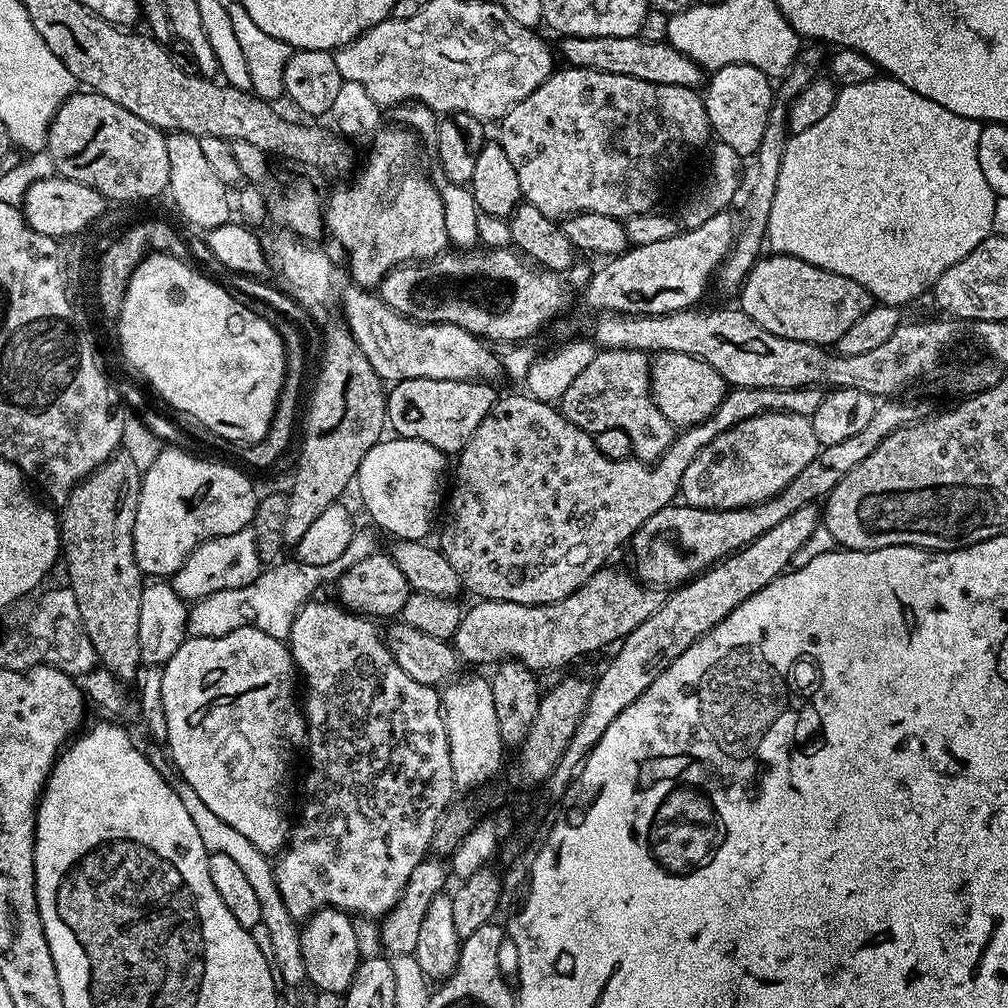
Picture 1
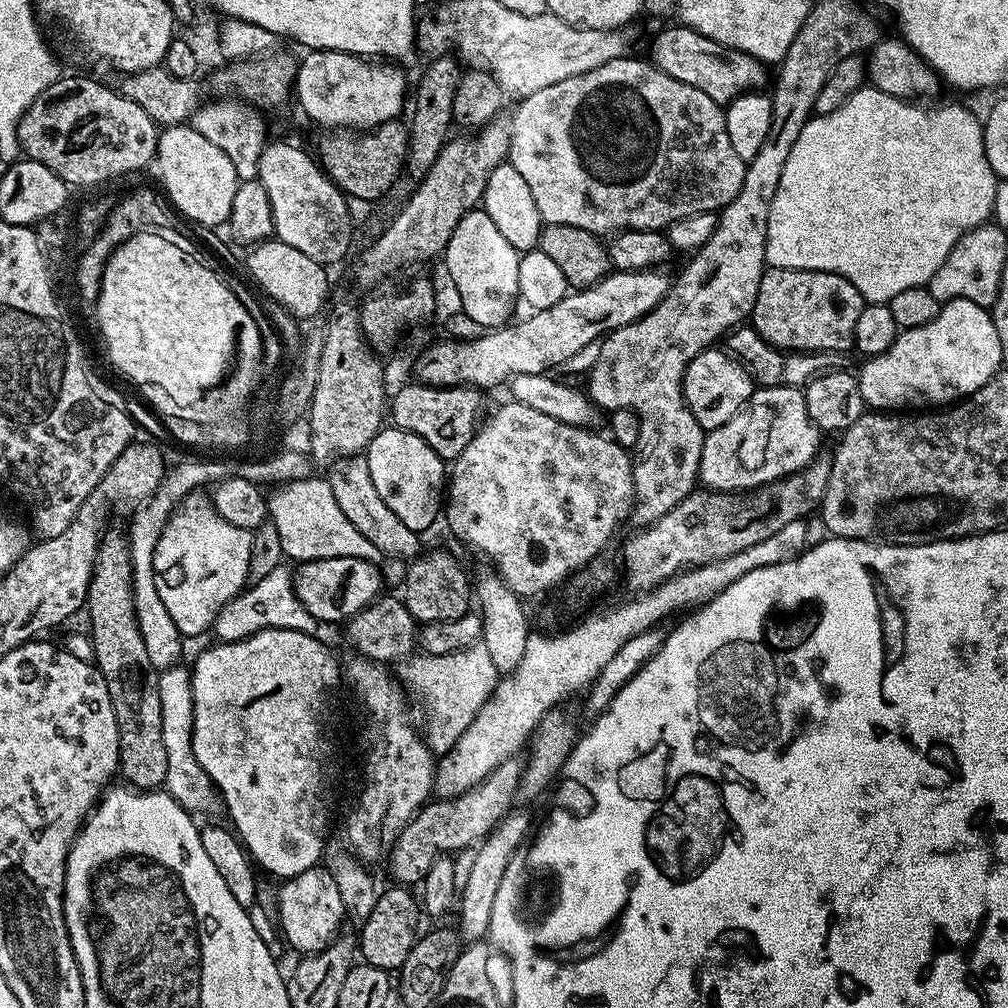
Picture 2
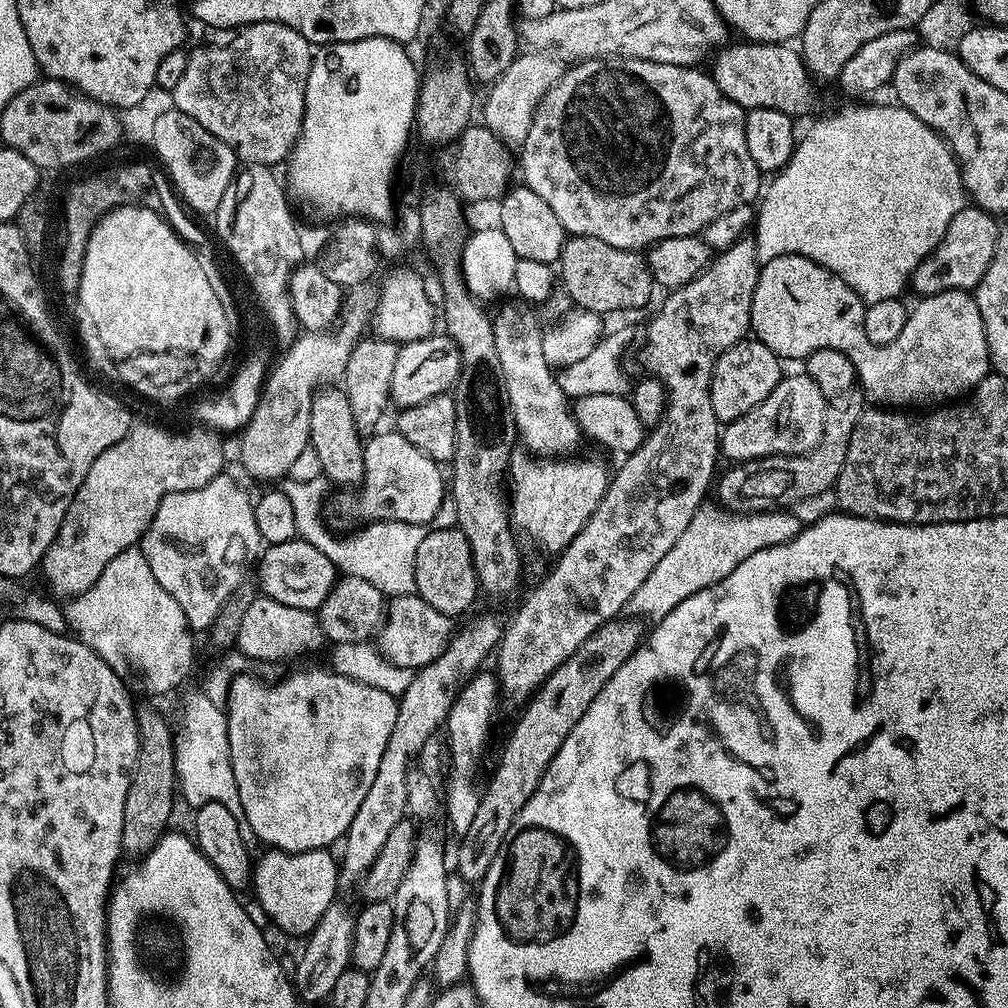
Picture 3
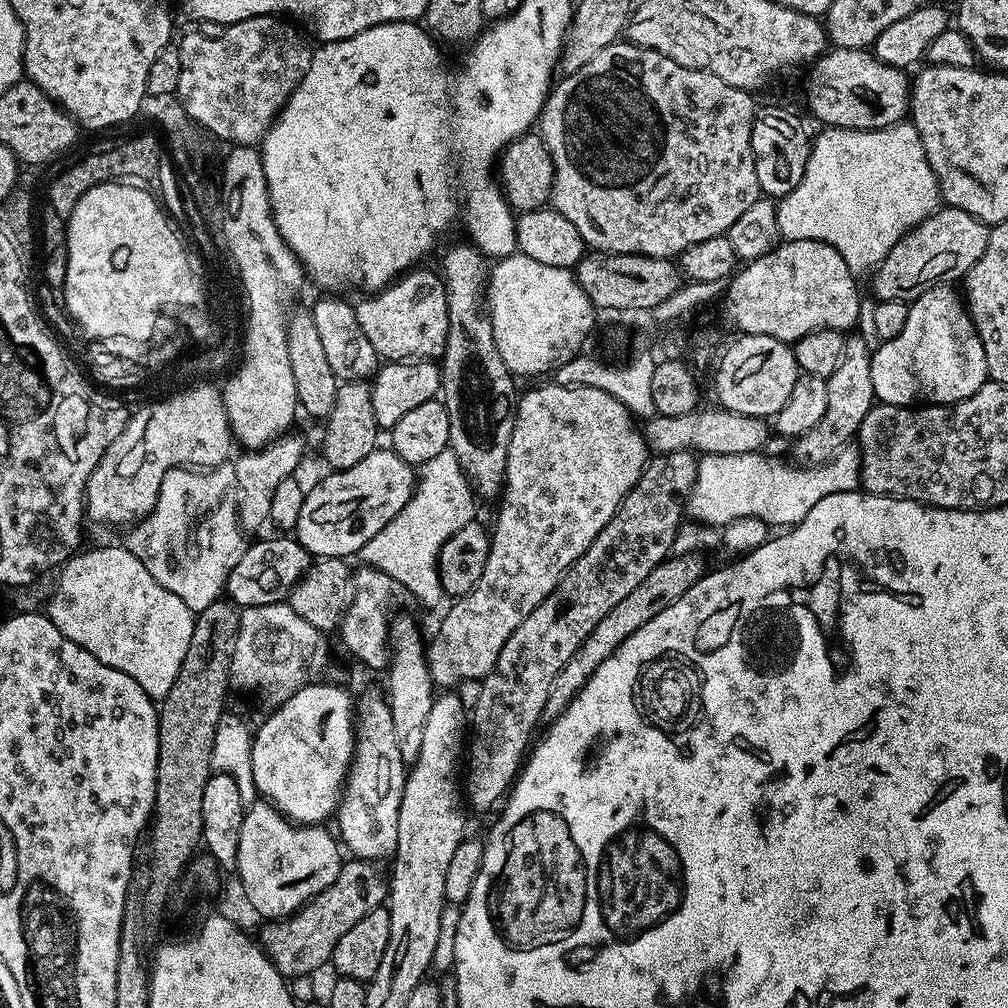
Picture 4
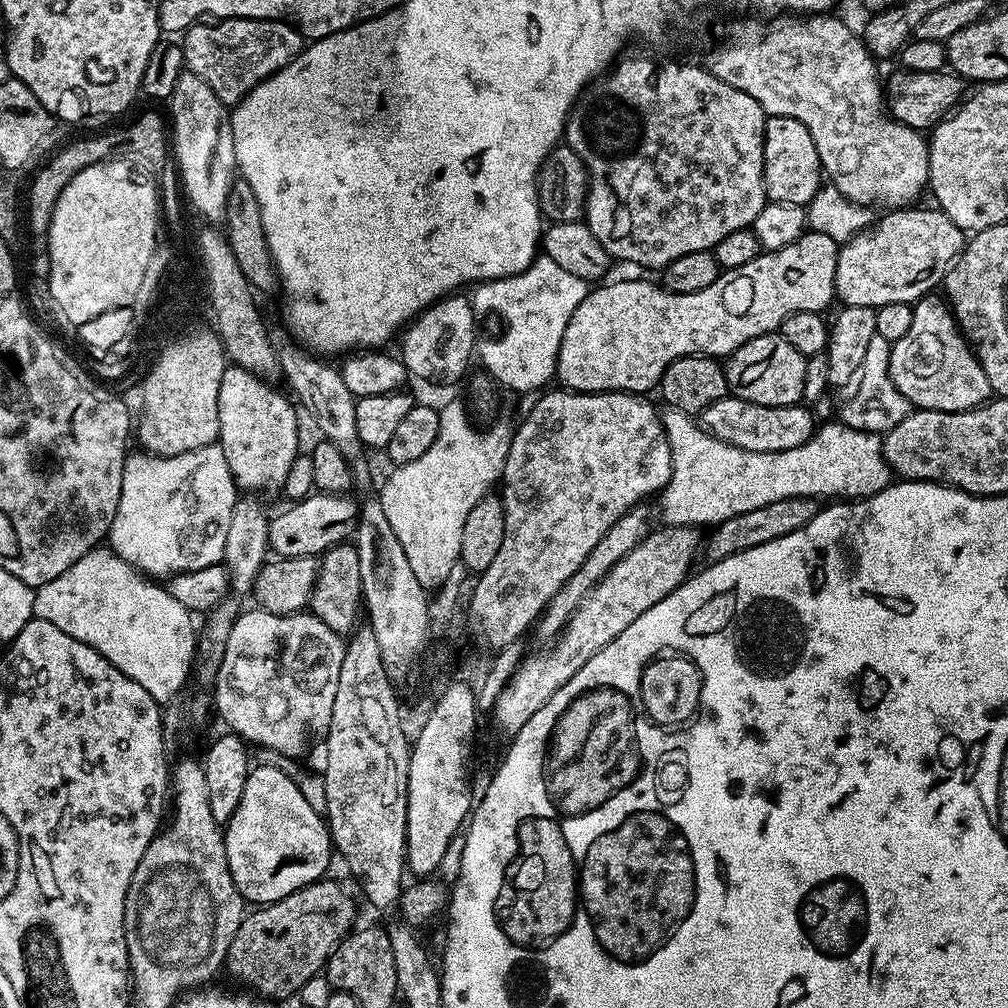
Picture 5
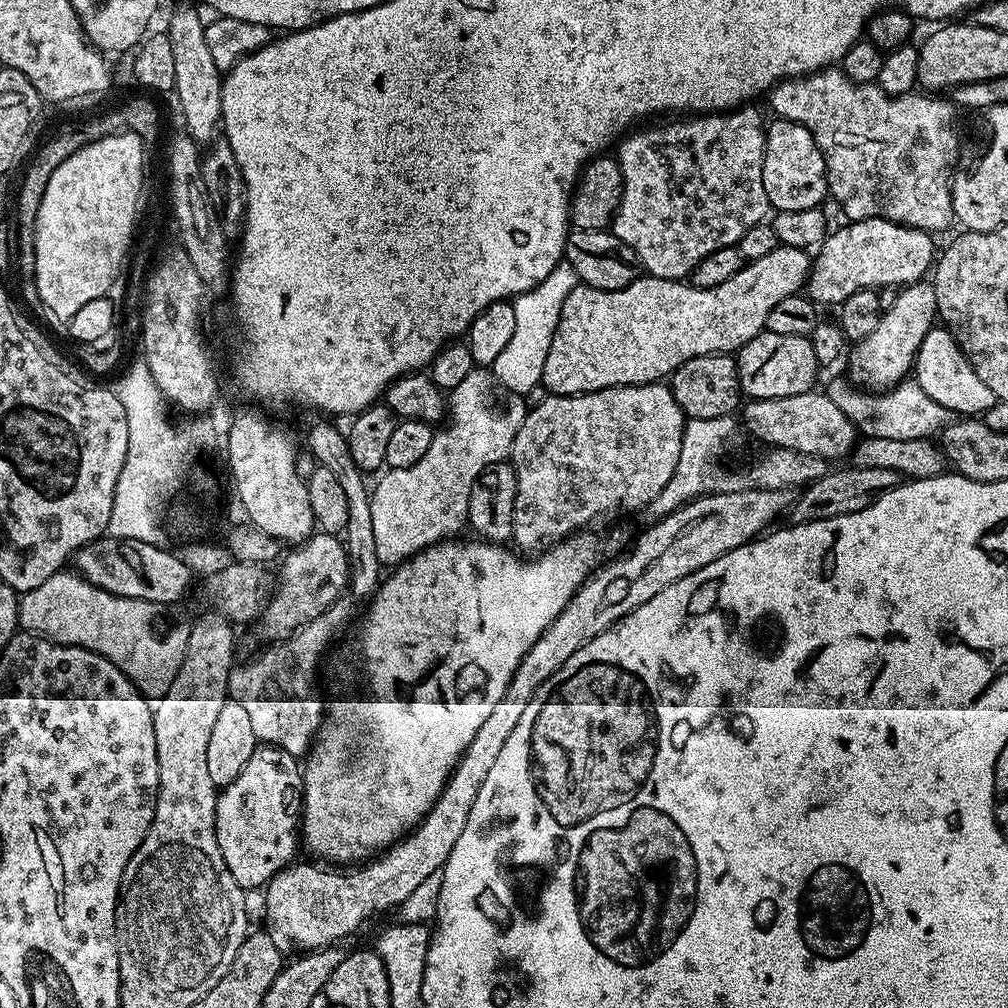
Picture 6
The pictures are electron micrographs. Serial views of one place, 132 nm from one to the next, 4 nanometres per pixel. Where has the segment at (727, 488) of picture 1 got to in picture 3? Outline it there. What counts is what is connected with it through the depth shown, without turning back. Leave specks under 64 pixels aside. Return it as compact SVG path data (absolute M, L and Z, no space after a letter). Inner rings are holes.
M799 374L800 376L788 376L785 375L781 379L778 386L774 386L774 390L771 392L761 404L756 407L753 412L747 412L742 414L736 420L727 421L723 425L722 431L720 433L720 451L725 457L729 456L729 461L732 462L751 462L757 460L758 458L766 458L767 456L801 456L803 452L809 452L814 446L818 446L818 442L822 438L822 422L826 418L826 410L828 409L829 401L824 399L822 390L818 390L818 386L814 386L814 382L807 374Z

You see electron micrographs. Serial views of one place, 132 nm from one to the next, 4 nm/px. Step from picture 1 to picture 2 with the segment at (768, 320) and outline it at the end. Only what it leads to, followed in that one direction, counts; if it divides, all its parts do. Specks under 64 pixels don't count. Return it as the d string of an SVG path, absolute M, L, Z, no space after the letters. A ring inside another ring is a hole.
M768 268L758 286L750 324L766 343L785 352L847 353L853 347L854 326L865 303L858 290L838 274Z

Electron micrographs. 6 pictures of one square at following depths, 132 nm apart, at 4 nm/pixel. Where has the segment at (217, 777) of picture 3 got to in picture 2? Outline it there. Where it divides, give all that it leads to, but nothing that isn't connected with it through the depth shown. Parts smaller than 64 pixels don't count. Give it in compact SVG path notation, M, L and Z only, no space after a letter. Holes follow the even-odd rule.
M183 665L163 669L156 685L162 707L162 740L165 743L167 774L164 780L165 792L190 814L212 814L221 809L219 792L213 786L208 774L194 758L192 746L193 690L191 671Z

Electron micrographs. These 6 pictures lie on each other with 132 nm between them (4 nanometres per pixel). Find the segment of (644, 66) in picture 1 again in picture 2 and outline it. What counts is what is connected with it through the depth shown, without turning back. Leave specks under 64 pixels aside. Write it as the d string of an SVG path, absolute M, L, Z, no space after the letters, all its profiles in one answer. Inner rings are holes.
M675 27L664 28L653 38L650 56L650 63L658 70L670 74L670 78L678 78L678 82L686 82L686 86L694 86L694 90L702 90L702 94L714 98L714 102L722 106L726 106L743 92L763 89L763 84L769 83L769 69L758 58L742 50L722 46L698 34L693 28Z

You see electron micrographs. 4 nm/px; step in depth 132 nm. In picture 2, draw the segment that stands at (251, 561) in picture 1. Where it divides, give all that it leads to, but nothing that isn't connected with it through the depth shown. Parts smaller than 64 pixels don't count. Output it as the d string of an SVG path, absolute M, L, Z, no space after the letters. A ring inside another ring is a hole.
M192 504L189 508L177 507L166 522L162 538L158 538L158 546L154 550L154 586L158 586L158 595L162 597L170 618L176 620L181 634L204 632L207 628L209 631L215 625L216 615L220 613L222 606L240 595L248 583L247 570L250 566L253 533L226 522L226 518L218 515L215 508L204 504Z

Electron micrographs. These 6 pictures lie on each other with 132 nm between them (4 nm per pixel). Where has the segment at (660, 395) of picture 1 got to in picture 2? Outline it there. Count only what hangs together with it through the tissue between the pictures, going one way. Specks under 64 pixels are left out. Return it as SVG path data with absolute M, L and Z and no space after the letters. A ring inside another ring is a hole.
M720 346L701 350L684 371L684 401L705 433L730 422L730 418L734 418L734 414L747 404L753 391L754 381L748 369Z

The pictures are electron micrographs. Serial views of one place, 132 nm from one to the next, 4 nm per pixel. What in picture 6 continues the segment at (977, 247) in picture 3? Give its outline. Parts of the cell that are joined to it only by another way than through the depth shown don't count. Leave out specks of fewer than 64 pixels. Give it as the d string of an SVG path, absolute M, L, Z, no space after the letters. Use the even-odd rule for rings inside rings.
M882 218L844 222L837 232L836 229L829 231L824 237L824 243L819 245L812 262L812 271L809 272L806 281L806 295L817 306L823 304L839 306L843 300L850 298L850 294L863 288L885 290L884 288L894 287L895 289L897 286L923 281L929 275L938 256L938 244L936 248L932 240L935 240L933 233L923 232L920 228L908 228L905 224L895 224Z

